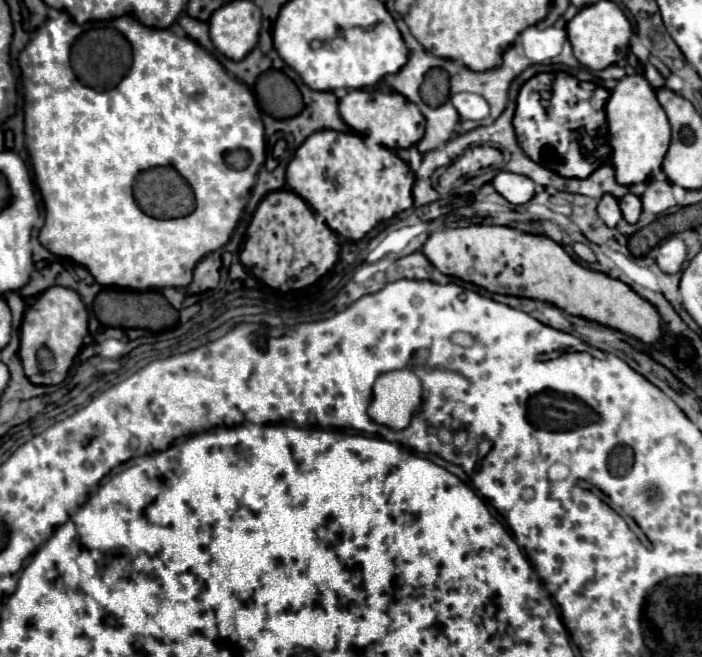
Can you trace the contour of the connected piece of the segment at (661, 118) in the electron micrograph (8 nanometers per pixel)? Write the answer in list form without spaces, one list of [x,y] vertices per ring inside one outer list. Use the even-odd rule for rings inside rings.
[[[642,74],[624,76],[618,80],[606,104],[608,116],[608,144],[612,148],[612,166],[616,170],[618,184],[646,182],[654,172],[660,170],[662,158],[670,144],[668,116],[656,100],[656,90]]]

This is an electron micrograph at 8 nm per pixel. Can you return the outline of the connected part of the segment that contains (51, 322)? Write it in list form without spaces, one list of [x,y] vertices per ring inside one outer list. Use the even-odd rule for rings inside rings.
[[[52,286],[46,292],[42,292],[34,306],[30,306],[24,314],[24,322],[20,328],[20,360],[24,366],[24,372],[32,384],[60,384],[72,366],[74,356],[80,352],[84,336],[88,334],[88,312],[78,296],[78,292],[64,288],[64,286]],[[46,346],[54,354],[54,372],[42,372],[36,362],[38,350]]]

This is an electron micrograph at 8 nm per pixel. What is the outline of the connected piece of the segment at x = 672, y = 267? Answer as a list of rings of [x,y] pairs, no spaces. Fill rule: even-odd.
[[[670,236],[664,242],[660,242],[656,252],[656,262],[662,272],[666,274],[680,272],[684,260],[686,260],[686,244],[680,238]]]

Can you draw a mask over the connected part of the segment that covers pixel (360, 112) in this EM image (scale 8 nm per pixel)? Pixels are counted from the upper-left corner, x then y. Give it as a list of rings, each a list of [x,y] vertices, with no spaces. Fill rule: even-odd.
[[[350,90],[340,100],[340,116],[360,136],[372,138],[390,150],[410,148],[424,136],[424,116],[420,114],[420,110],[410,100],[406,100],[398,92],[384,94],[384,92]]]

